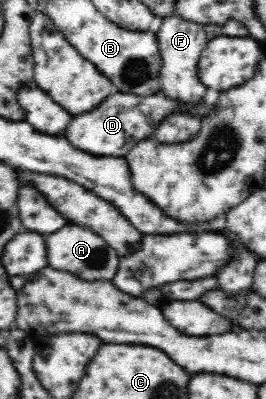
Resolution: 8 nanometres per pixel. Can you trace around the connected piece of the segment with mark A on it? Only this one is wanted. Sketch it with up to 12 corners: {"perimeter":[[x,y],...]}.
{"perimeter":[[68,224],[48,234],[48,266],[112,281],[120,255],[99,235]]}

